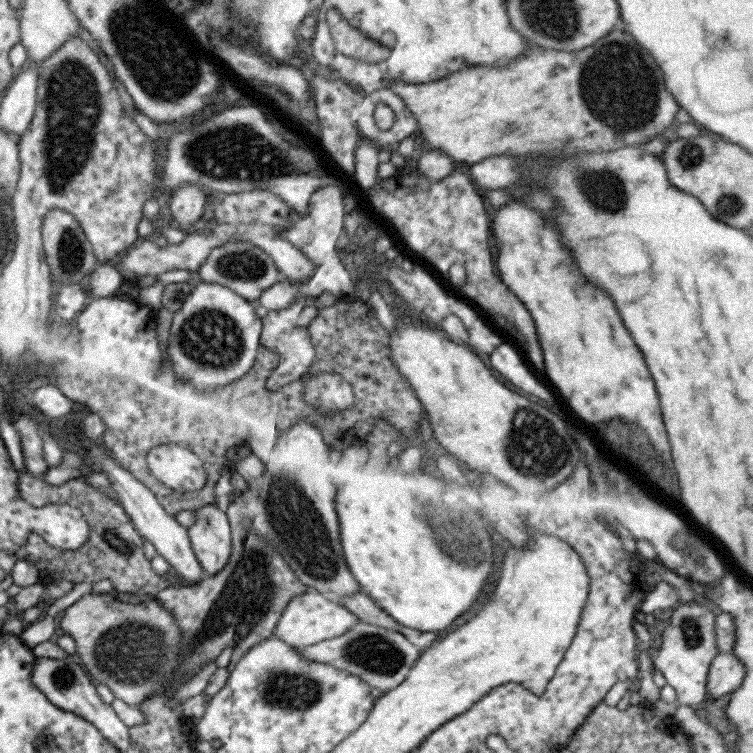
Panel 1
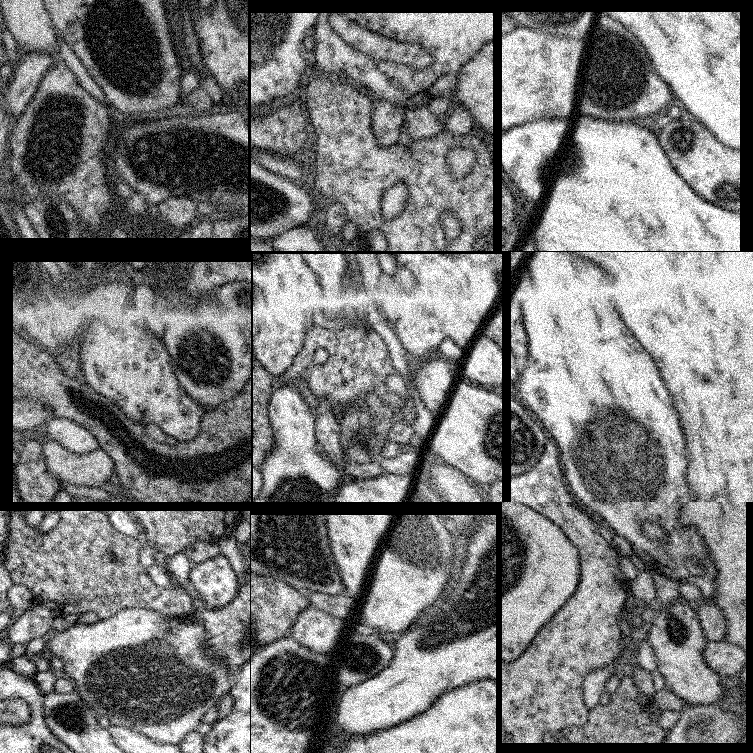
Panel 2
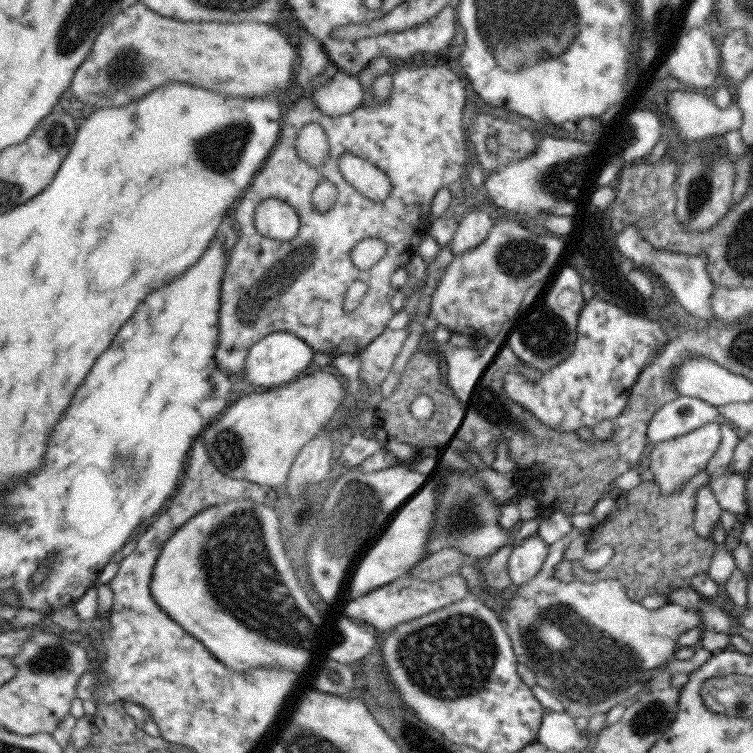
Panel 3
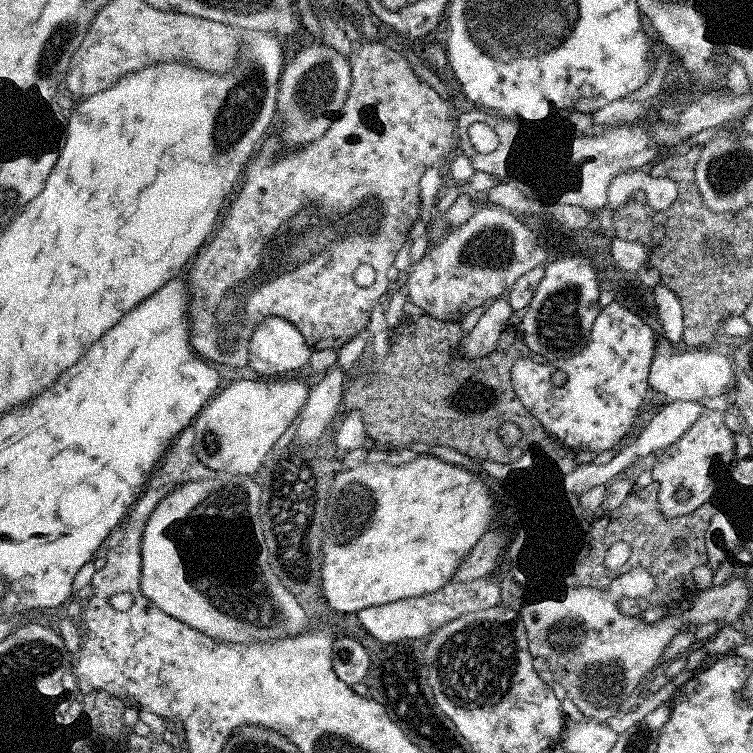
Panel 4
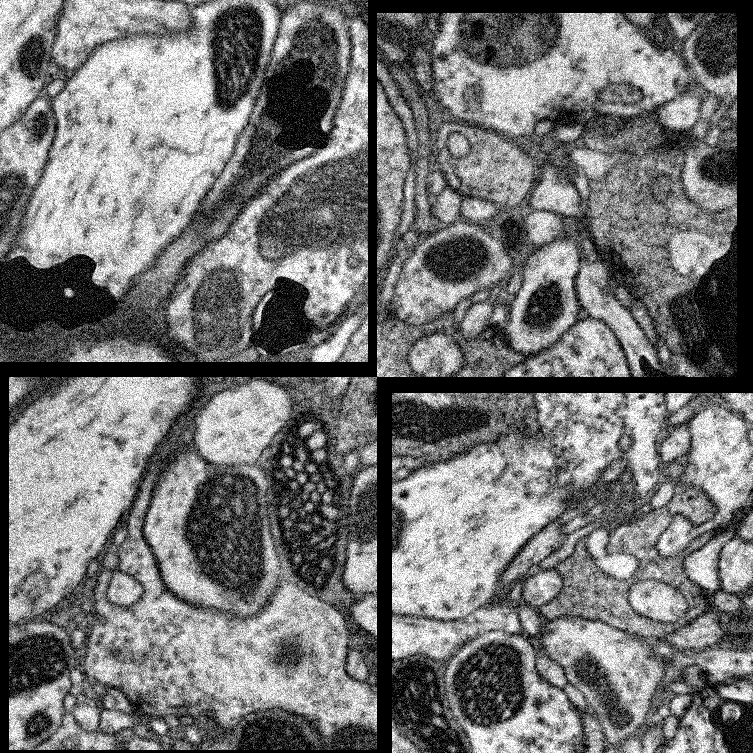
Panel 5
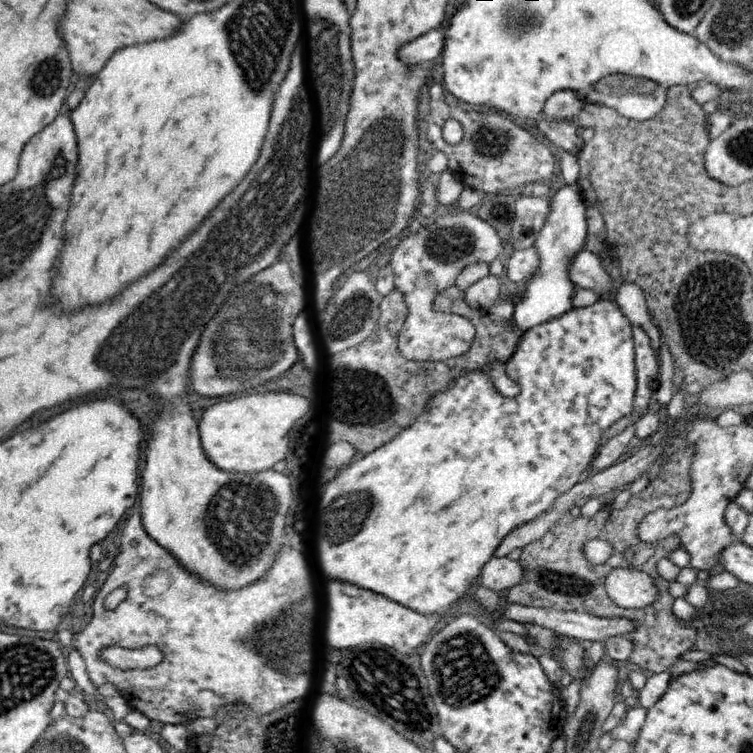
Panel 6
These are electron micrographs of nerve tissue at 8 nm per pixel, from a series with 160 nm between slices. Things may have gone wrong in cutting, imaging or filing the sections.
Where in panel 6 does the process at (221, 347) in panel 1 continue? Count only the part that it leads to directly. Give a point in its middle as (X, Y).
(549, 294)

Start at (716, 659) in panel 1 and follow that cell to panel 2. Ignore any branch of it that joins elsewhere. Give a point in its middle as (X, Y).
(723, 660)

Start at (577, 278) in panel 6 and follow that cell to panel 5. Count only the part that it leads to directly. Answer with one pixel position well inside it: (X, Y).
(592, 283)

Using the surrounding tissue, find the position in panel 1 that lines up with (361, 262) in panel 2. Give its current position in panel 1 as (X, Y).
(359, 258)

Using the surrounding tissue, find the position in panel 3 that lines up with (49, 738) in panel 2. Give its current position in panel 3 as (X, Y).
(689, 724)

